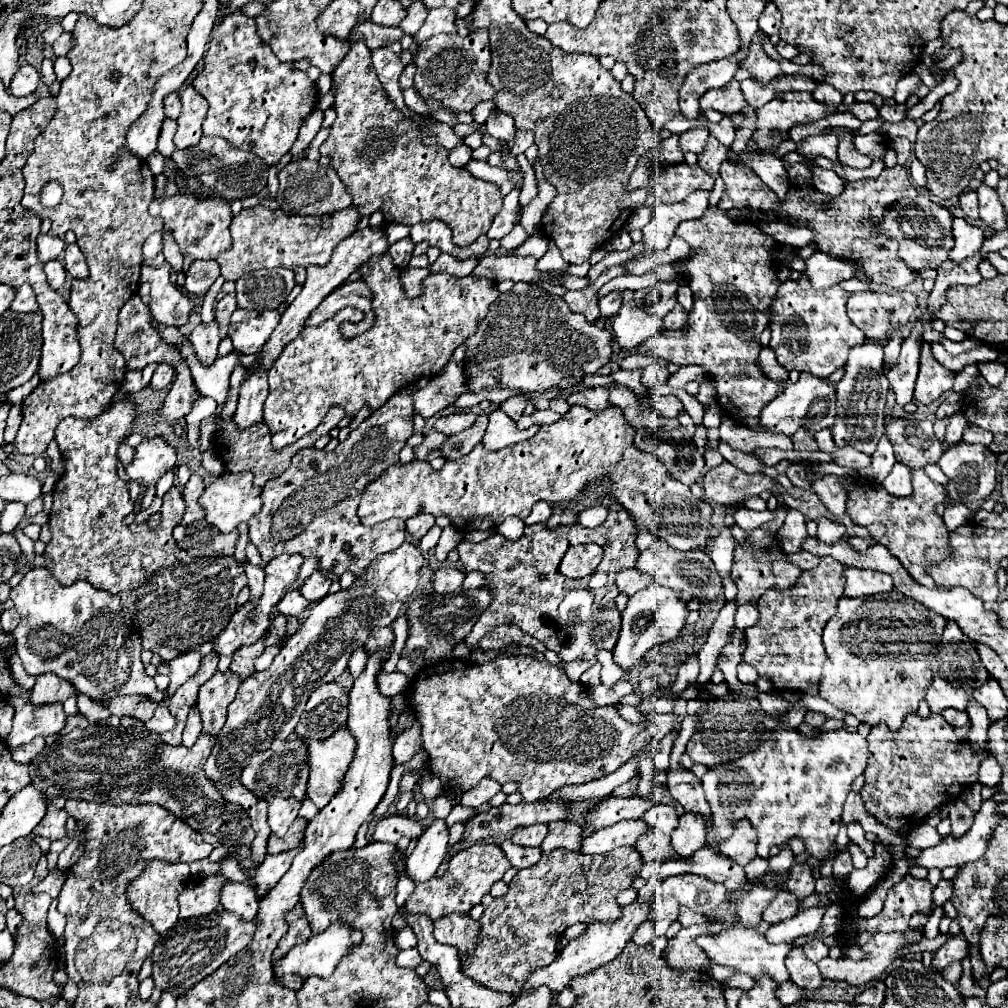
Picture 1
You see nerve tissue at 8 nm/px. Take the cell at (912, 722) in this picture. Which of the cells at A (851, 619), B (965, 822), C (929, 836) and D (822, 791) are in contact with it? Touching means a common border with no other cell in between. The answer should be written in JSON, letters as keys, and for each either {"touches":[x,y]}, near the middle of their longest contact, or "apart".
{"A":{"touches":[899,727]},"B":{"touches":[950,801]},"C":{"touches":[915,827]},"D":{"touches":[867,755]}}

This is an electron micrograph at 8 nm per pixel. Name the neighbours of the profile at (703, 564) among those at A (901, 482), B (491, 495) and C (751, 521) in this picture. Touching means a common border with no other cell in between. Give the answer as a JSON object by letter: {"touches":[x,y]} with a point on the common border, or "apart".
{"A":"apart","B":{"touches":[675,547]},"C":"apart"}

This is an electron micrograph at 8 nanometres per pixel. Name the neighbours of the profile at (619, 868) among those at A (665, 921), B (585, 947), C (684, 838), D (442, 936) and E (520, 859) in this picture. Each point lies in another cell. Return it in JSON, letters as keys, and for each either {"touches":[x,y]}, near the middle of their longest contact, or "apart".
{"A":"apart","B":{"touches":[534,969]},"C":"apart","D":{"touches":[476,942]},"E":{"touches":[532,864]}}

